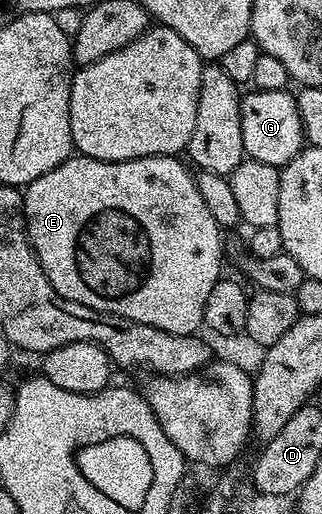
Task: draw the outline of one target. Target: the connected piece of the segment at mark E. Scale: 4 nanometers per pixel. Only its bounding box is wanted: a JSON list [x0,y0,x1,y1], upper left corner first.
[24,155,223,335]

